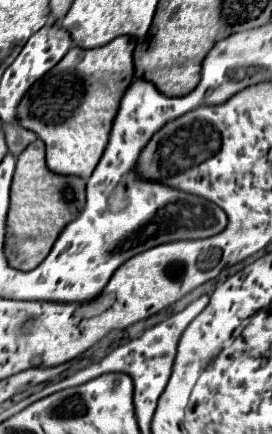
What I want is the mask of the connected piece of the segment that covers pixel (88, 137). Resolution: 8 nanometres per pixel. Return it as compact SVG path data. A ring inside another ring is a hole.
M119 36L105 46L91 50L71 46L69 52L47 72L47 76L37 80L21 98L17 106L17 124L27 130L33 130L45 142L47 166L55 174L79 176L85 180L93 174L107 146L111 124L119 110L119 100L133 80L133 50L135 50L135 38L131 36Z

